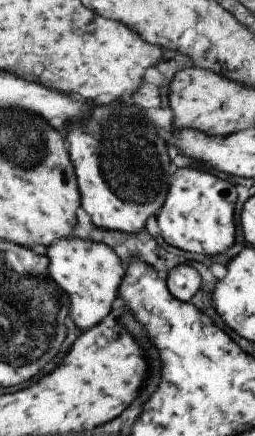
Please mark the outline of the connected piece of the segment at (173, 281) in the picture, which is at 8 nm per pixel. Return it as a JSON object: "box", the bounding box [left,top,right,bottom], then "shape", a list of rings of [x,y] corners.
{"box":[164,263,201,303],"shape":[[[179,263],[170,268],[164,282],[168,292],[176,300],[184,303],[188,303],[201,286],[199,274],[187,263]]]}

